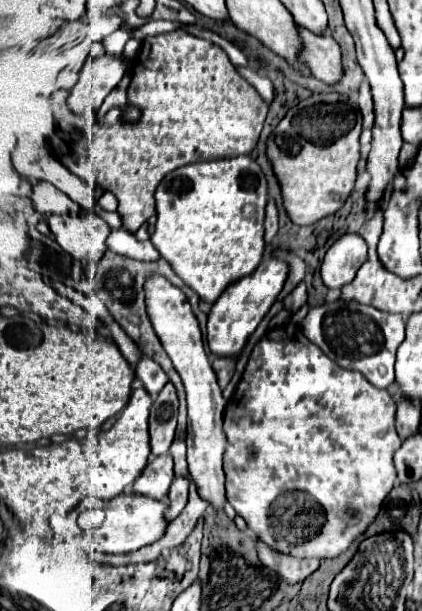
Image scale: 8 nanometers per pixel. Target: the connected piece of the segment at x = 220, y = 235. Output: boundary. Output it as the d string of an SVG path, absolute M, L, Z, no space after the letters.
M231 157L221 161L203 161L171 171L157 187L157 225L151 237L161 257L167 259L173 271L189 285L203 301L215 303L217 297L237 279L251 275L263 257L263 221L267 205L267 179L261 167L249 157Z

